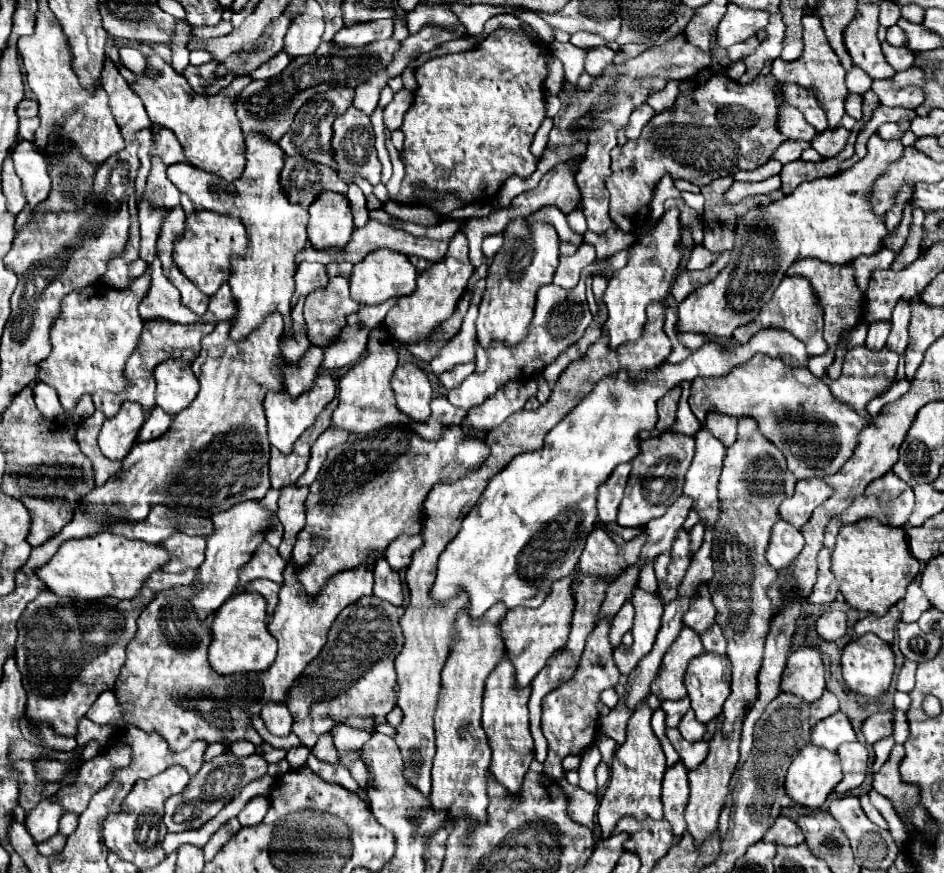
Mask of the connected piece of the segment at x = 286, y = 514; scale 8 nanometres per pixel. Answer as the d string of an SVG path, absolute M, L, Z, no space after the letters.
M286 486L280 490L276 516L284 526L284 536L282 536L282 544L278 546L278 552L284 556L284 560L290 560L290 552L294 548L296 536L304 528L306 494L308 494L308 488L298 488L298 486Z

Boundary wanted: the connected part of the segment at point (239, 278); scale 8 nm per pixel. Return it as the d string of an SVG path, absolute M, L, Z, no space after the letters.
M262 134L246 136L246 166L242 176L232 182L238 190L236 208L246 226L246 232L250 234L250 252L242 260L232 260L232 278L228 280L236 304L236 316L230 320L230 340L234 342L246 340L250 332L262 326L266 316L274 312L282 314L284 318L282 340L286 342L292 338L290 298L294 294L294 258L304 250L308 240L308 212L300 212L296 206L292 206L282 192L278 180L284 166L282 154L284 152L278 148L278 144L264 140Z

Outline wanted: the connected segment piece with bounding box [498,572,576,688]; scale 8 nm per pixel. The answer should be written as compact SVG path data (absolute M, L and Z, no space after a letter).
M576 572L566 576L566 580L558 580L554 588L550 590L550 596L546 596L544 604L536 610L530 608L512 608L506 612L506 616L500 620L498 630L502 634L506 654L514 666L514 680L516 688L526 688L532 678L540 672L540 668L546 664L546 660L556 652L566 646L568 632L570 632L570 618L574 610L574 600L572 600L572 580Z

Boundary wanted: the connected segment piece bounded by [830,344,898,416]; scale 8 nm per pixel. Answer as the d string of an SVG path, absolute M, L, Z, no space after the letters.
M864 344L854 346L844 356L842 376L836 382L830 382L830 392L834 394L836 400L850 404L850 408L854 408L856 412L862 412L862 416L868 416L866 404L872 398L876 398L878 392L888 388L888 382L894 380L896 376L896 366L898 366L898 354L892 352L888 346L884 346L882 350L870 350Z

